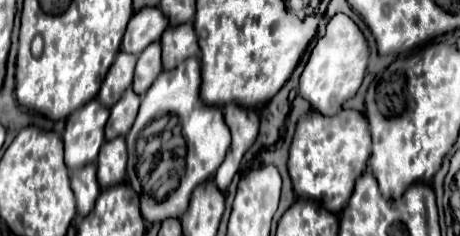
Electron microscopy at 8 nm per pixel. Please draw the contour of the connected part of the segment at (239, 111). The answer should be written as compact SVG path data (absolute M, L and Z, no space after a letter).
M227 105L223 109L223 117L227 121L227 127L231 129L233 143L231 149L221 163L221 167L215 173L215 183L221 191L227 191L233 175L239 169L239 163L245 155L245 151L255 143L259 133L259 115L253 109L243 109L239 105Z

